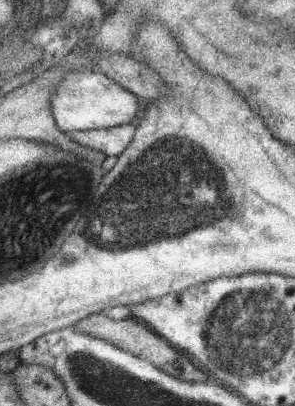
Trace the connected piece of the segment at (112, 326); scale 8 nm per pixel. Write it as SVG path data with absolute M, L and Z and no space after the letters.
M99 312L89 314L87 317L75 322L72 329L89 335L90 337L109 341L113 343L115 347L119 347L119 349L123 349L123 351L135 355L135 357L151 362L157 367L157 369L161 369L161 371L165 371L173 375L173 377L177 377L177 379L183 379L183 381L195 381L195 383L207 381L207 375L205 375L206 372L203 371L203 369L195 363L192 364L192 361L185 358L181 352L173 349L171 344L163 340L152 329L148 329L140 320L113 320L107 317L105 313Z

